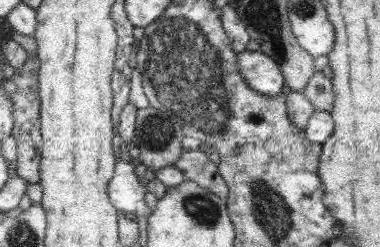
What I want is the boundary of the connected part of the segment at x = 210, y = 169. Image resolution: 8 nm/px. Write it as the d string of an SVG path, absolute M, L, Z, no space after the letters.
M199 148L183 151L173 167L183 174L184 180L194 181L215 196L225 199L228 195L228 188L217 173L218 166L210 162Z

